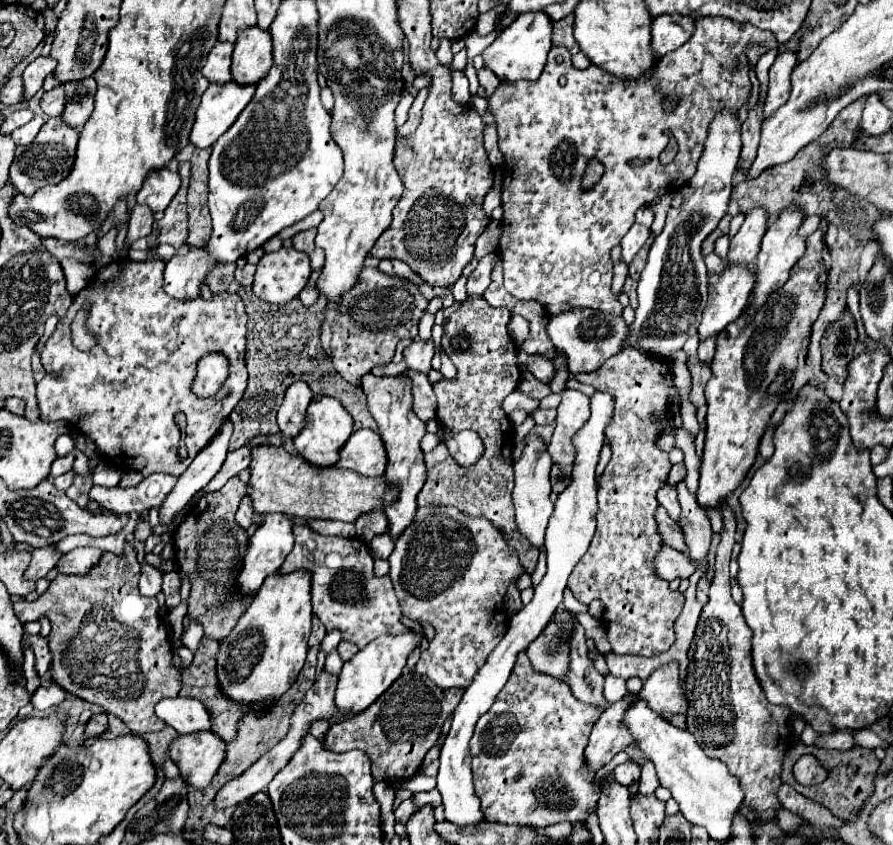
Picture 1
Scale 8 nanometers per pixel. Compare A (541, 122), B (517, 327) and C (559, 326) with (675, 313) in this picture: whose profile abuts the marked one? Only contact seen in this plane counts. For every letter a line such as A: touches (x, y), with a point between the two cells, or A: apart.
A: touches (704, 142)
B: apart
C: touches (626, 336)

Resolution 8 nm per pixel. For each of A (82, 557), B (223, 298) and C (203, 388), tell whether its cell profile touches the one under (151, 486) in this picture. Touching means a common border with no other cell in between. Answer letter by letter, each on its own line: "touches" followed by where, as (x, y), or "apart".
A: apart
B: touches (162, 473)
C: apart

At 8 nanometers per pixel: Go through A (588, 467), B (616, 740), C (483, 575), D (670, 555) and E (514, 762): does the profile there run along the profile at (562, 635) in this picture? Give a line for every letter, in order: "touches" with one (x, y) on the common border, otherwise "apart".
A: touches (543, 629)
B: apart
C: apart
D: apart
E: touches (540, 672)

